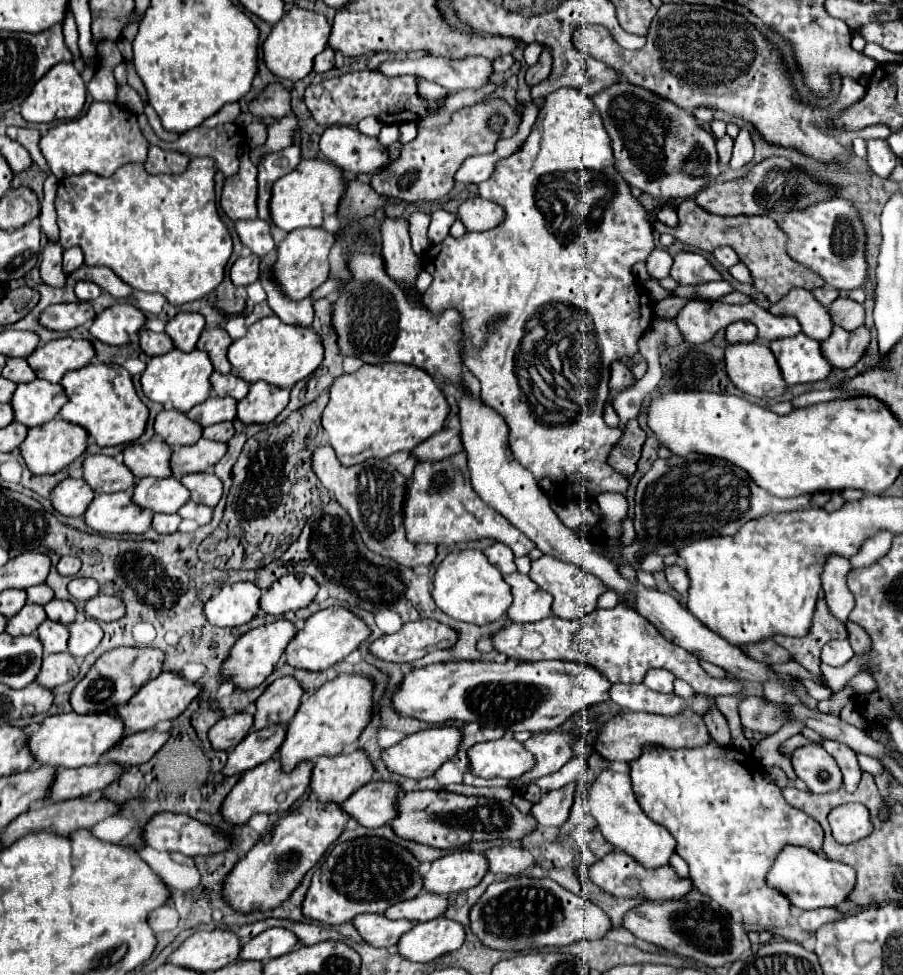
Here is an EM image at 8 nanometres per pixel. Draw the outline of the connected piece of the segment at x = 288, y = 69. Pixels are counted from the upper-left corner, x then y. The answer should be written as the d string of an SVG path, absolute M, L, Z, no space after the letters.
M294 6L278 24L272 26L268 38L264 40L262 44L264 64L274 76L286 80L302 80L306 74L310 74L316 54L320 54L326 48L328 36L330 36L330 24L322 14Z

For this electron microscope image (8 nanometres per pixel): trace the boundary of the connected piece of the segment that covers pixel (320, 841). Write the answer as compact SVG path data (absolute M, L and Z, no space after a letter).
M306 800L298 810L284 814L268 836L260 838L252 850L236 862L232 872L224 880L222 898L224 902L242 914L256 910L272 910L298 888L306 872L324 856L328 846L342 834L344 824L350 820L338 804L322 804Z

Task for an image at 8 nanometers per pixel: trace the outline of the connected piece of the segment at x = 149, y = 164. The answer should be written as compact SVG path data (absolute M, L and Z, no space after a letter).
M150 146L144 168L150 174L180 174L186 170L188 162L190 162L190 158L186 154L166 152L158 146Z

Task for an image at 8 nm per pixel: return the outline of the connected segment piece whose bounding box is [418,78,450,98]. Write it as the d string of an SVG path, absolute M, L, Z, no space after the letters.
M420 78L420 82L418 82L418 90L420 90L420 94L422 94L424 98L446 98L446 96L450 94L448 90L438 92L440 88L438 88L434 82L428 82L428 80L424 80L424 78Z

